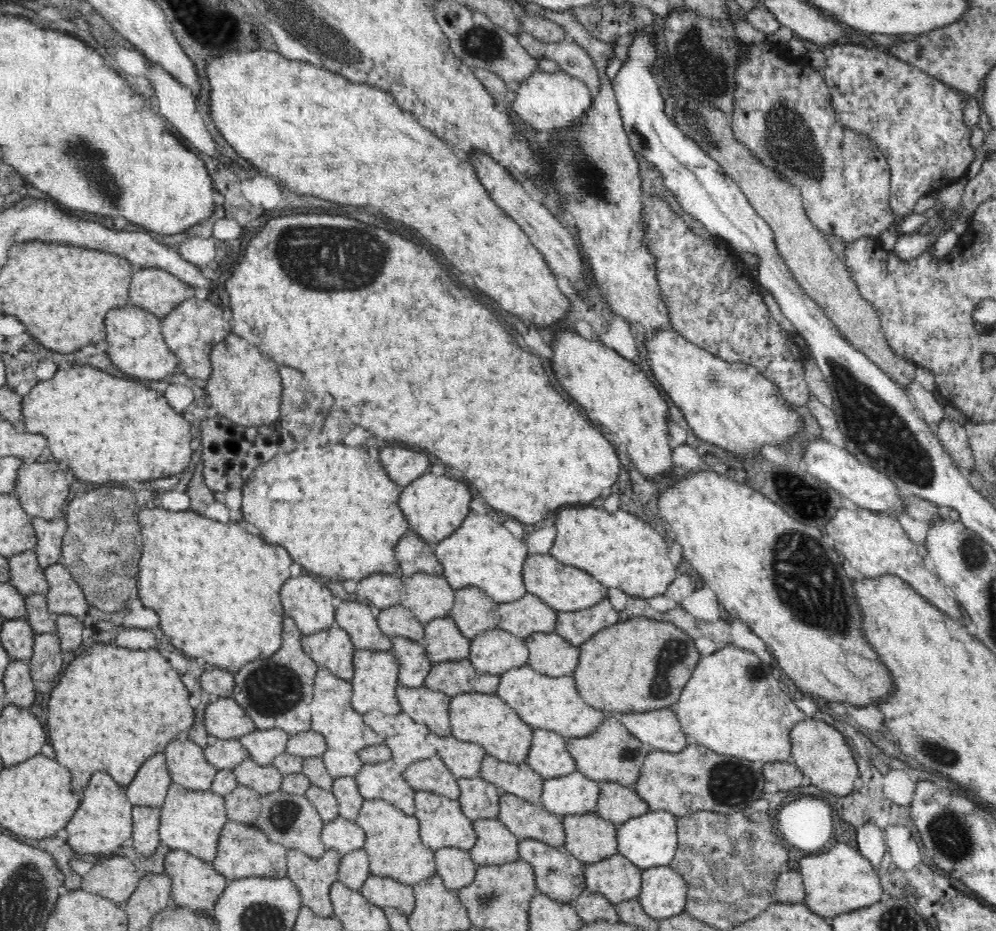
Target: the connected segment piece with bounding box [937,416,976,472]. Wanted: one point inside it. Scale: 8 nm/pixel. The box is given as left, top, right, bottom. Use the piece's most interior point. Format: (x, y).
(953, 436)

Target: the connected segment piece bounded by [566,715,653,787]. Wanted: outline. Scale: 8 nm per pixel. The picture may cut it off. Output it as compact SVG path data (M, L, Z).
M606 715L604 722L594 730L591 736L585 738L572 738L567 740L566 749L574 761L576 770L597 782L615 782L625 787L636 784L644 758L652 752L650 745L644 744L612 715Z

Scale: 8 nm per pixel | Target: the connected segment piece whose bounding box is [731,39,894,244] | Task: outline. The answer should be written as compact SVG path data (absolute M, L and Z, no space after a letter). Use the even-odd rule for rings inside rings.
M773 39L765 40L764 44L746 45L739 40L737 45L736 56L736 90L734 90L734 110L732 110L732 130L734 131L734 137L738 142L742 143L746 148L750 149L750 153L754 153L766 167L770 169L776 169L780 173L780 177L784 177L786 181L792 183L792 185L798 185L798 190L801 190L802 204L806 216L814 223L814 227L818 231L822 232L822 235L826 235L829 238L830 234L835 234L842 239L842 243L846 244L860 237L868 237L873 242L876 241L877 236L884 232L894 222L894 214L891 211L889 196L891 185L891 172L886 157L878 150L878 147L870 140L869 136L865 134L852 131L846 126L840 125L836 112L833 109L831 103L830 90L823 78L821 70L816 68L810 62L811 55L804 58L790 58L784 54L782 48L773 41Z

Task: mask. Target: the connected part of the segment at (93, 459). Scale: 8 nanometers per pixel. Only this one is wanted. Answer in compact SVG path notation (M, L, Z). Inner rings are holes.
M74 364L69 370L57 370L56 376L48 380L38 380L32 390L22 397L22 414L24 423L22 429L30 434L43 434L47 438L47 447L50 449L55 461L64 461L68 464L68 469L74 473L76 480L85 482L90 486L95 484L106 484L107 482L124 482L138 480L154 480L154 478L166 478L166 476L180 474L190 466L191 457L196 455L192 450L192 433L190 433L190 423L184 419L183 415L172 408L164 395L152 388L128 379L118 378L108 374L97 367L90 367L88 364Z

